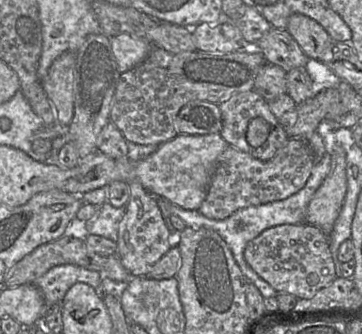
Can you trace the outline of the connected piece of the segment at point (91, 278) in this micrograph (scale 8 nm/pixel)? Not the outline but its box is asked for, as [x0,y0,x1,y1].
[34,264,102,312]

